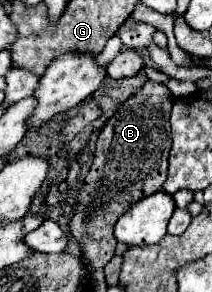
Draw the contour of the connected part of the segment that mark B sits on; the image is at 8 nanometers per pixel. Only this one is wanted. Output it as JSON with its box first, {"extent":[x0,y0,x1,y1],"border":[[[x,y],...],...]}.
{"extent":[70,82,172,270],"border":[[[146,82],[142,90],[118,106],[114,116],[100,130],[96,140],[94,160],[88,180],[78,194],[78,206],[70,218],[70,234],[78,242],[82,254],[90,260],[94,270],[104,268],[116,250],[114,224],[138,200],[160,192],[168,172],[168,154],[172,146],[170,136],[170,108],[168,88],[158,82]]]}

